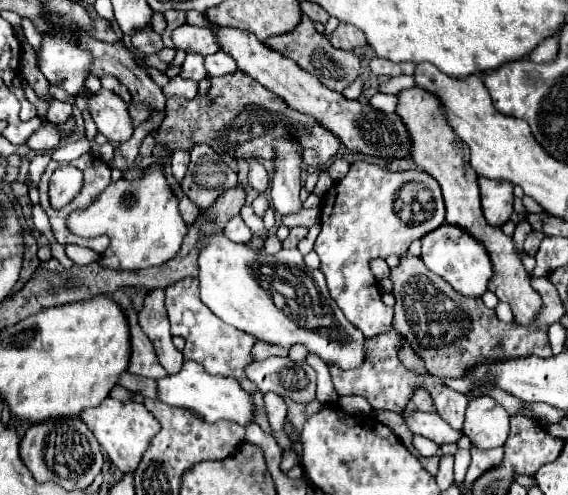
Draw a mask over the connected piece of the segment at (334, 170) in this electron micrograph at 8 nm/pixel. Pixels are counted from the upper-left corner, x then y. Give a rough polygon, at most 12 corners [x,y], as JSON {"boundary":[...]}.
{"boundary":[[335,159],[329,165],[329,175],[337,183],[347,175],[349,163]]}

